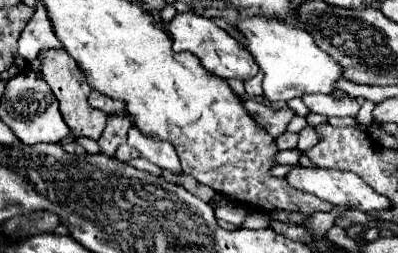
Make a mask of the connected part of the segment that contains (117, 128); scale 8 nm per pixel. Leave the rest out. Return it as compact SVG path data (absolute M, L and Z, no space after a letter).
M111 117L107 121L107 129L101 133L99 137L99 147L101 147L101 153L107 155L107 157L113 157L115 149L127 141L127 131L131 127L131 121L129 119L121 119L121 117Z

